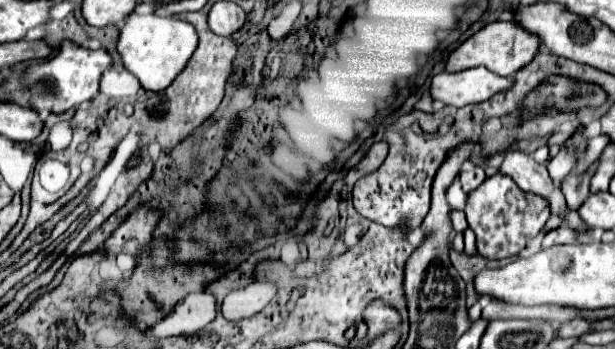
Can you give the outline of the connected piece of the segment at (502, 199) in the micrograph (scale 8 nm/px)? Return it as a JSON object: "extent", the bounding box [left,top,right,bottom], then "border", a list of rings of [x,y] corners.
{"extent":[465,173,551,259],"border":[[[497,173],[485,179],[483,185],[469,195],[465,215],[469,229],[477,237],[477,253],[487,259],[509,259],[517,257],[527,247],[527,241],[543,229],[551,217],[551,209],[547,209],[547,201],[543,201],[543,197],[523,193],[515,181]]]}

